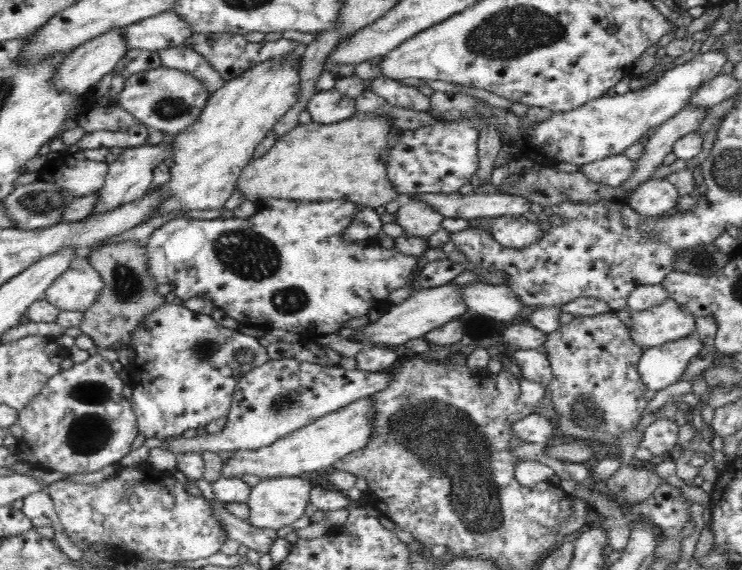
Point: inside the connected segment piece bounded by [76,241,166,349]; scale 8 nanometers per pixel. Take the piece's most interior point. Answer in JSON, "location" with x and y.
{"location":[129,294]}

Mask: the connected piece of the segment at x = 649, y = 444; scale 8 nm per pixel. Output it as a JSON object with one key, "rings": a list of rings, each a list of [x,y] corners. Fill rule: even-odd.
{"rings":[[[668,418],[656,419],[646,428],[639,446],[648,448],[653,456],[667,454],[678,440],[679,425]]]}

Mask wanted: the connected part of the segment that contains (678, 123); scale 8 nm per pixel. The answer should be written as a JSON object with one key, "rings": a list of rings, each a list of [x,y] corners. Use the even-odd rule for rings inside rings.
{"rings":[[[686,106],[678,114],[663,122],[644,146],[644,154],[636,160],[634,174],[619,187],[626,193],[636,191],[644,182],[654,177],[663,160],[673,152],[673,144],[682,136],[697,130],[708,108]]]}

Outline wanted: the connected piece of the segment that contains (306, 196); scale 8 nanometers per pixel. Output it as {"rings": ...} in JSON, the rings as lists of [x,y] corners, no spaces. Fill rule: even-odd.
{"rings":[[[380,109],[373,113],[357,112],[352,118],[332,124],[314,121],[299,124],[278,137],[268,152],[258,158],[253,158],[249,164],[244,166],[244,170],[236,182],[236,189],[242,193],[244,199],[255,204],[276,198],[307,202],[344,200],[371,209],[380,206],[386,207],[390,202],[397,200],[398,193],[388,179],[388,169],[382,163],[382,156],[390,148],[394,148],[393,144],[402,131],[402,128],[394,126],[383,116]]]}

